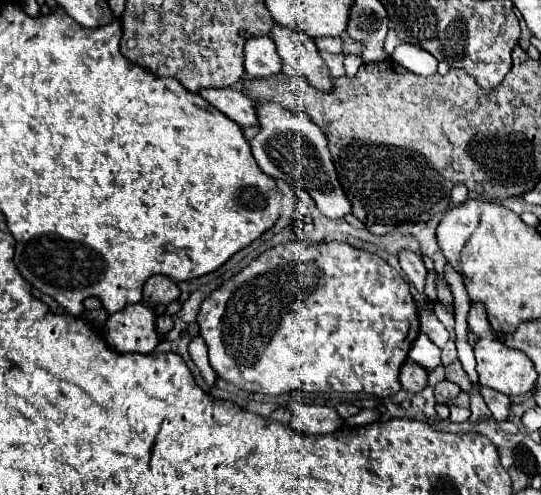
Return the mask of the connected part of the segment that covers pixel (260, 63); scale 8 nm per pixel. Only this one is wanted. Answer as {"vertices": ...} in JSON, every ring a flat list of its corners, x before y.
{"vertices":[[268,35,250,39,244,47,244,55,246,55,244,61,246,73,256,79,266,79,282,71,282,59,276,53,274,39]]}

